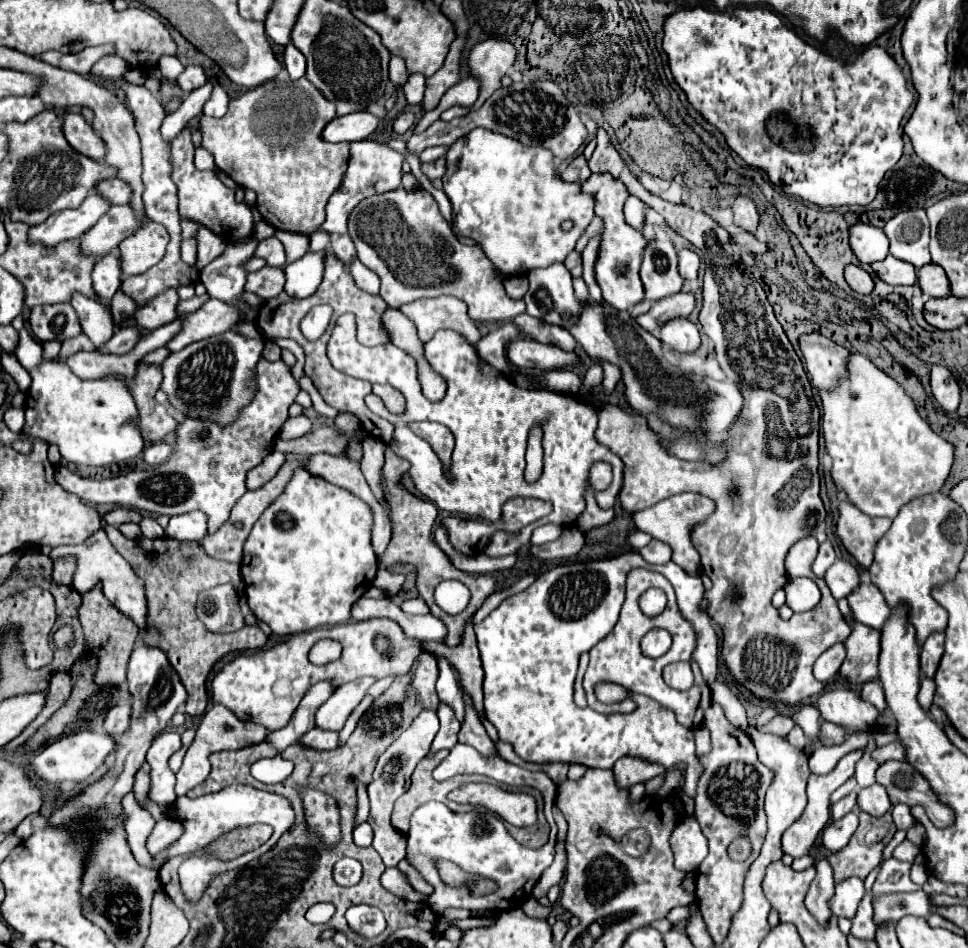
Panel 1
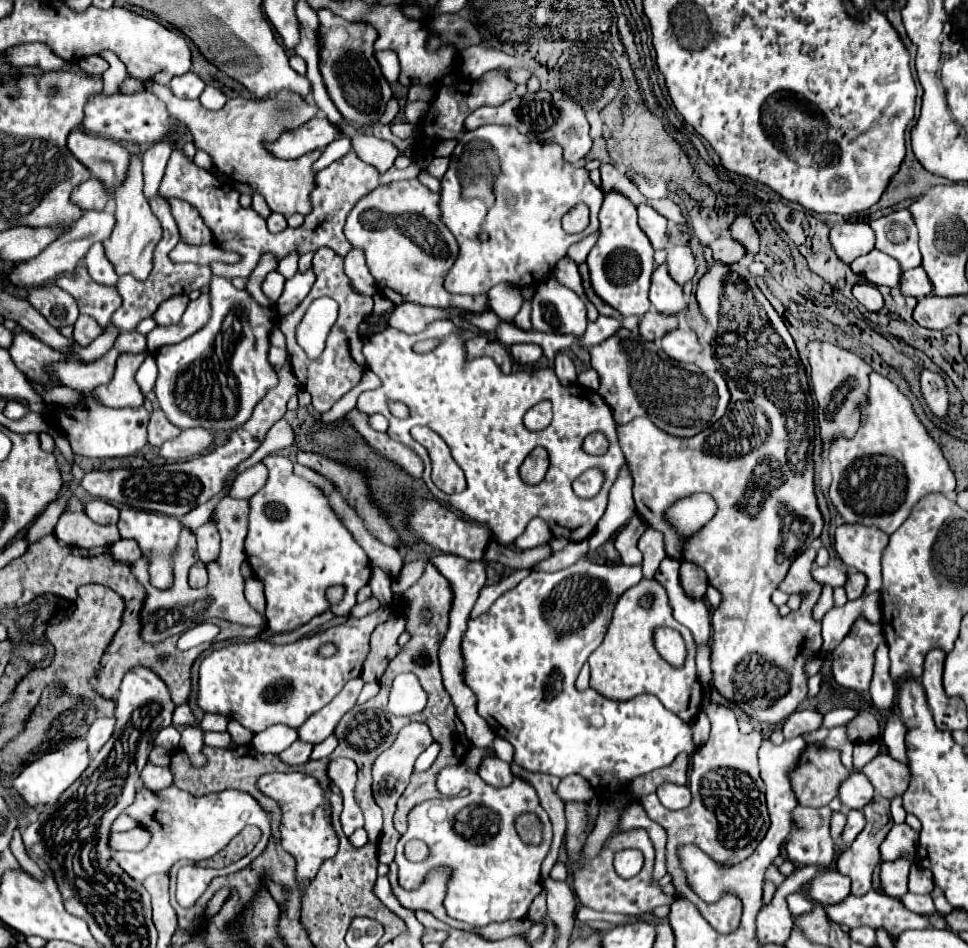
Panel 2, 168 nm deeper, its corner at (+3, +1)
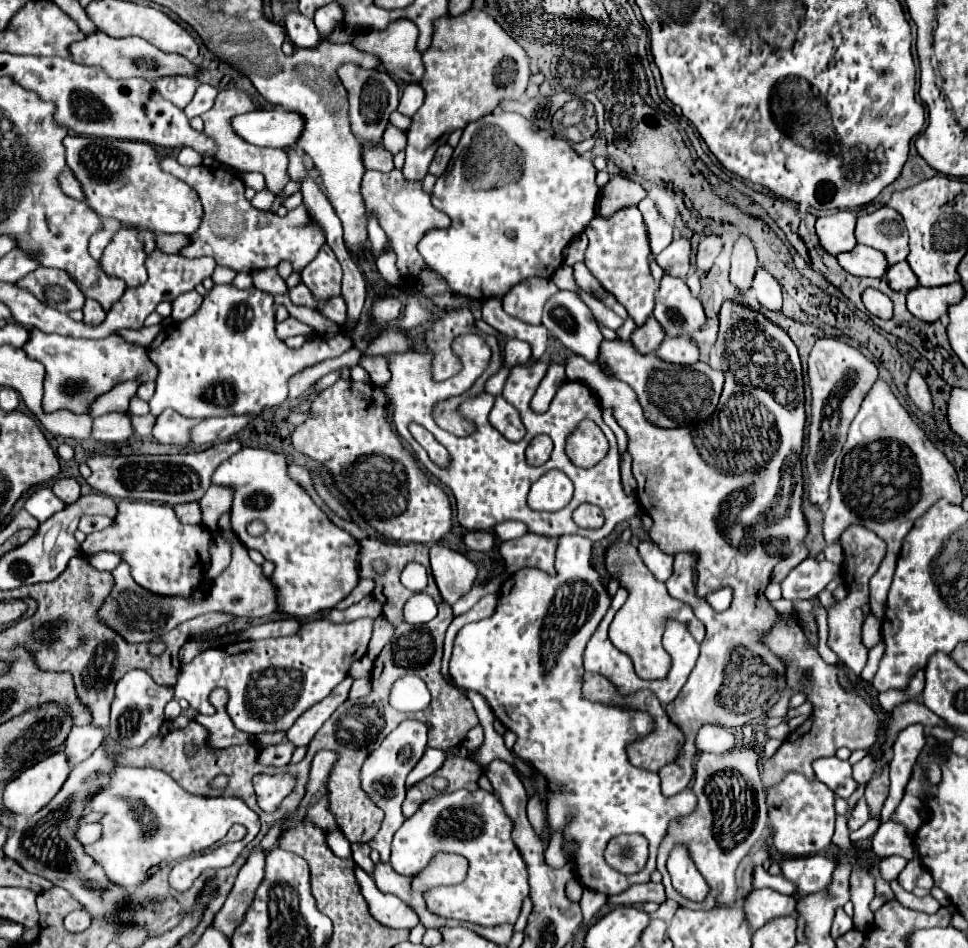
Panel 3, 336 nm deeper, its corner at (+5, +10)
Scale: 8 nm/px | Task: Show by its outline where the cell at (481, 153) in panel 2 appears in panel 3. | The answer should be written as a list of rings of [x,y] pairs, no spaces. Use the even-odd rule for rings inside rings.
[[[497,112],[497,114],[487,114],[483,118],[479,118],[479,122],[471,122],[461,136],[459,146],[455,148],[455,158],[451,162],[451,166],[447,168],[447,172],[443,176],[437,178],[433,194],[431,194],[431,202],[437,210],[445,212],[451,218],[451,226],[447,230],[431,230],[429,234],[425,234],[421,238],[421,242],[417,244],[421,256],[425,258],[425,262],[437,270],[449,284],[449,290],[457,296],[465,296],[465,298],[473,298],[473,300],[489,300],[489,298],[503,298],[515,284],[527,280],[527,278],[551,278],[555,274],[555,270],[563,264],[563,250],[567,248],[567,244],[579,236],[589,222],[595,218],[595,210],[597,210],[597,200],[599,200],[599,186],[595,182],[597,170],[593,166],[591,160],[579,156],[571,144],[563,138],[555,138],[553,134],[549,134],[547,130],[537,128],[531,120],[525,120],[519,114],[511,114],[511,112]]]

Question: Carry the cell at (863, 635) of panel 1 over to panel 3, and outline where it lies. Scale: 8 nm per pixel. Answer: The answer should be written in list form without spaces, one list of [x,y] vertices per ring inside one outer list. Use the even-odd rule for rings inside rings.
[[[851,526],[845,530],[845,534],[841,538],[841,546],[845,550],[845,562],[841,566],[841,576],[843,576],[845,586],[847,586],[847,596],[839,604],[829,608],[827,646],[843,660],[843,664],[851,672],[861,674],[861,670],[867,662],[867,648],[861,642],[861,626],[869,614],[869,590],[867,590],[867,586],[869,586],[869,578],[879,570],[879,564],[885,558],[887,544],[875,532],[863,530],[861,526]]]

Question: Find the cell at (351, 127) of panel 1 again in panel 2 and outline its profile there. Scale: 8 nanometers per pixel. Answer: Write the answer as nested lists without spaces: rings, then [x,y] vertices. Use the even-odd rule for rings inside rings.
[[[317,115],[309,123],[301,125],[293,133],[285,133],[281,139],[269,145],[269,151],[281,159],[297,159],[309,151],[325,149],[331,141],[335,141],[341,135],[341,129],[325,115]]]

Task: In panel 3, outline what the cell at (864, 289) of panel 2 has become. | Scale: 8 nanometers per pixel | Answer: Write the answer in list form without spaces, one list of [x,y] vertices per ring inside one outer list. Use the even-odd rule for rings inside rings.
[[[867,288],[863,292],[863,304],[871,314],[875,314],[883,320],[889,320],[893,316],[893,302],[875,288]]]

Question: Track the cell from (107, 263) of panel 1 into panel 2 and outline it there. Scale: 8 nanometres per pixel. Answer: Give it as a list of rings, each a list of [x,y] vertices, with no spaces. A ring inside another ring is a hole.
[[[95,243],[89,249],[89,253],[85,255],[85,265],[87,265],[87,271],[89,271],[93,281],[97,281],[101,285],[107,285],[107,287],[117,283],[117,273],[113,269],[111,261],[107,259],[105,249],[103,249],[101,243]]]

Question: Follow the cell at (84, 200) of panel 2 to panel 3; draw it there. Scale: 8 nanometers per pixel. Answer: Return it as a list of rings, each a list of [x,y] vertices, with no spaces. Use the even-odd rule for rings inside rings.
[[[63,170],[61,174],[59,174],[59,186],[61,186],[61,190],[67,194],[67,196],[71,196],[71,198],[75,198],[75,200],[83,200],[83,192],[81,192],[81,186],[79,186],[79,182],[77,182],[77,178],[71,174],[71,170]]]

